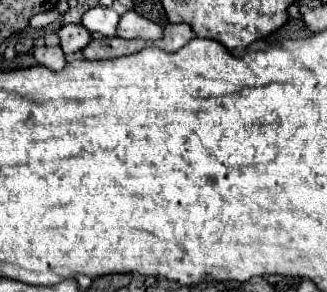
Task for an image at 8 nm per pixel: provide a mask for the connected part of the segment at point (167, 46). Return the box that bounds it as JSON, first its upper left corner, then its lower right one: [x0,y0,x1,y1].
[154,23,194,53]

